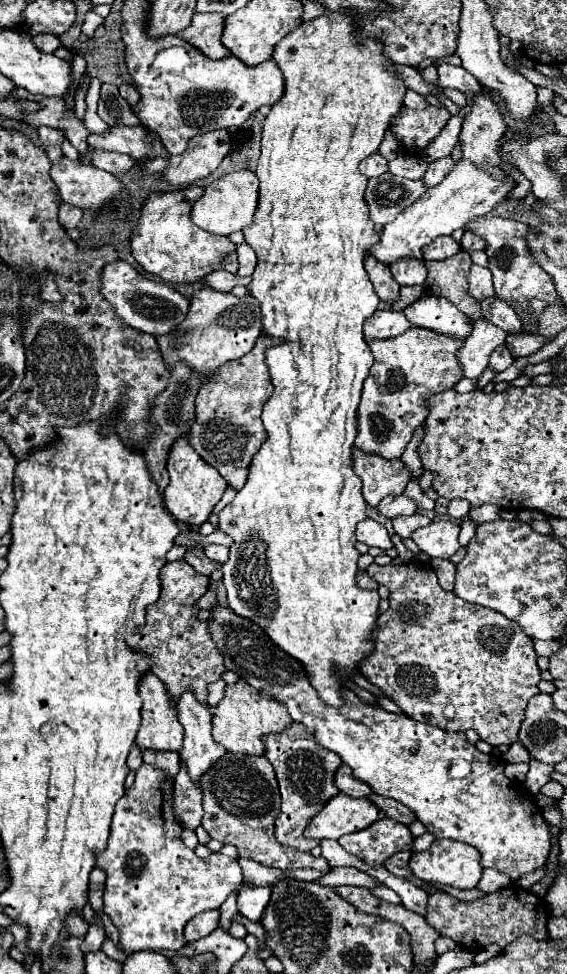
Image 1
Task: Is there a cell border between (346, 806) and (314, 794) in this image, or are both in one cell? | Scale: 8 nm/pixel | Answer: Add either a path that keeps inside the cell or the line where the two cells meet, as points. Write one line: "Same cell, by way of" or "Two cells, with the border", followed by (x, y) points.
Two cells, with the border (308, 821), (312, 819), (312, 816), (316, 815), (316, 812), (320, 811), (320, 808), (324, 807), (324, 804), (331, 797), (338, 795), (340, 792)

